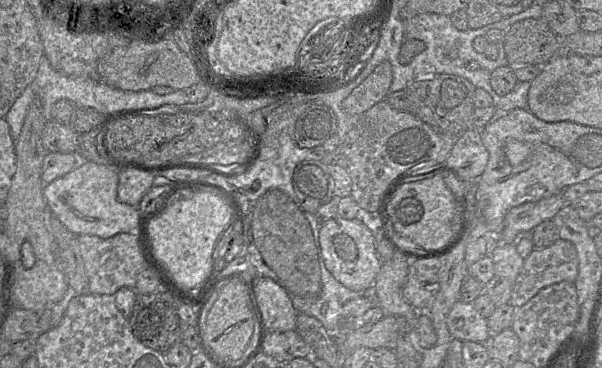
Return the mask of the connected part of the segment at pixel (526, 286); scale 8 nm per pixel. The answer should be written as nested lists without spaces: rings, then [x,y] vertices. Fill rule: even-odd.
[[[557,239],[552,245],[536,249],[524,259],[521,271],[513,284],[509,304],[518,308],[526,304],[541,289],[562,281],[575,283],[578,275],[578,255],[574,244],[570,241]]]

